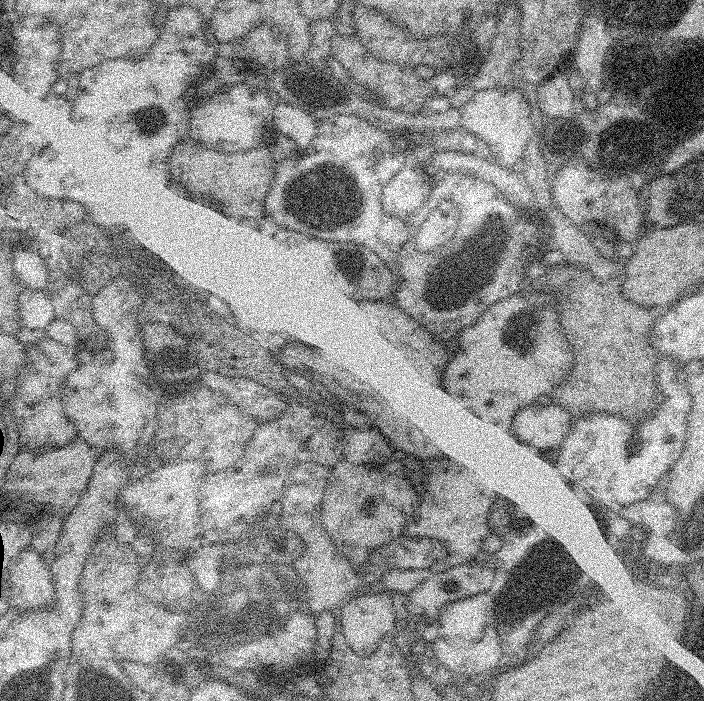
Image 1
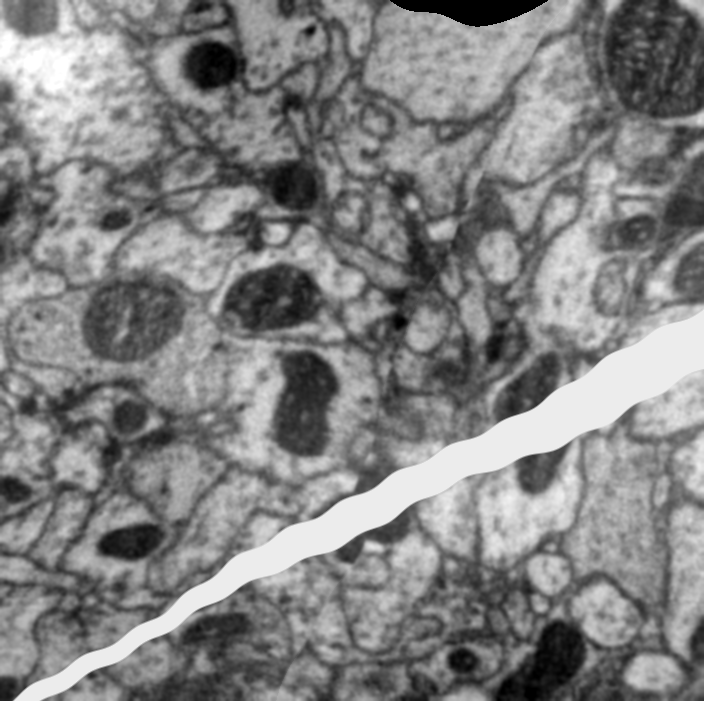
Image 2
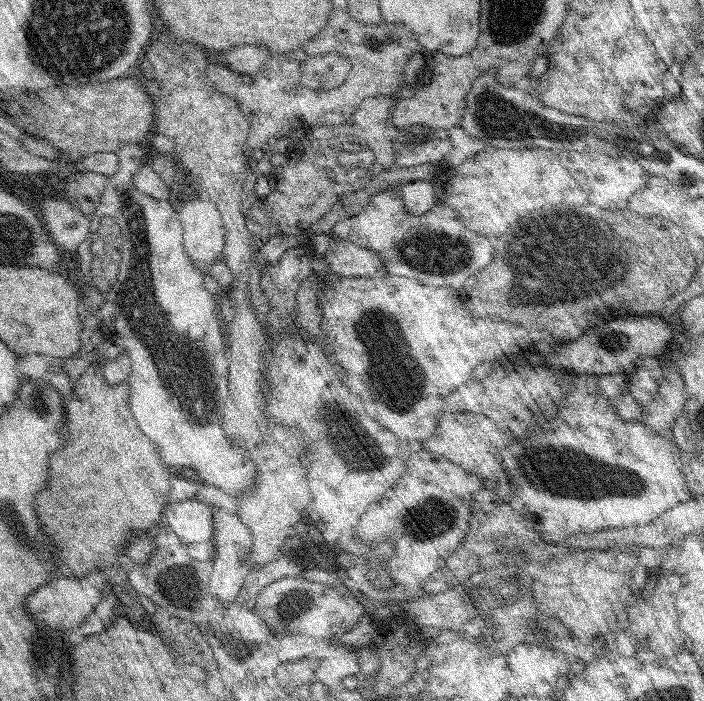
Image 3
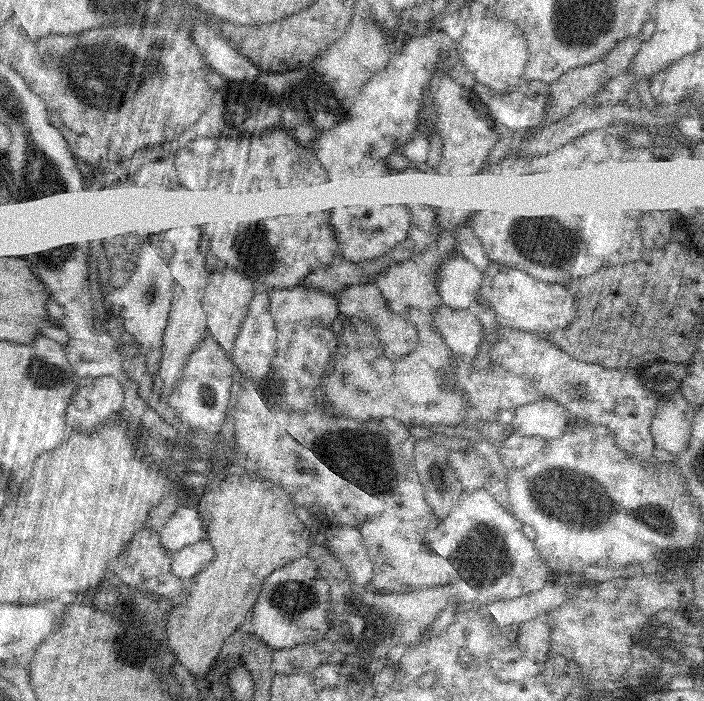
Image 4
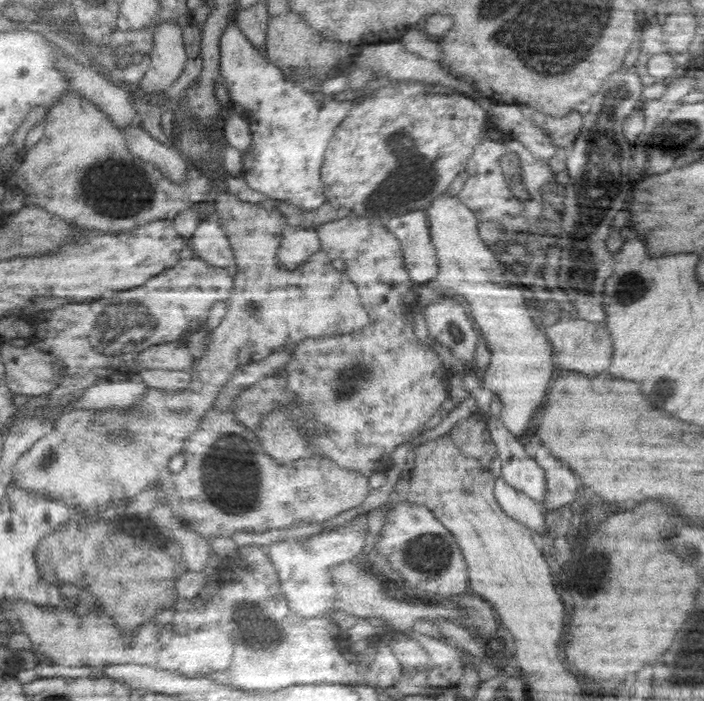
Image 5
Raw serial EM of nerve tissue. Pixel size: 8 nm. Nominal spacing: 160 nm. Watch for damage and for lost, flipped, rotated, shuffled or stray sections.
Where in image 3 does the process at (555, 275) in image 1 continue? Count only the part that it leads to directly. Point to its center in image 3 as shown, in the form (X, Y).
(109, 479)

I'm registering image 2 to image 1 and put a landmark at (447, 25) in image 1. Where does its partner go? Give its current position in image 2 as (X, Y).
(426, 136)

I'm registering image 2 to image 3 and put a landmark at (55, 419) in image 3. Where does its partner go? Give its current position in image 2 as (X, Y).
(673, 492)

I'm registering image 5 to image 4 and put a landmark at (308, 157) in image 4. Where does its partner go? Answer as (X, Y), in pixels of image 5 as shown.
(354, 122)

